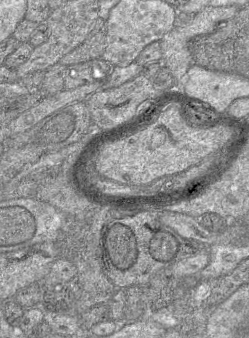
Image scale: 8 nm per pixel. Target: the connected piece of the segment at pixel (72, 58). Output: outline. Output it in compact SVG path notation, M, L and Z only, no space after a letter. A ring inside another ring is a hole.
M98 18L92 25L92 29L86 40L73 51L65 55L61 64L65 67L100 59L106 48L106 21Z

